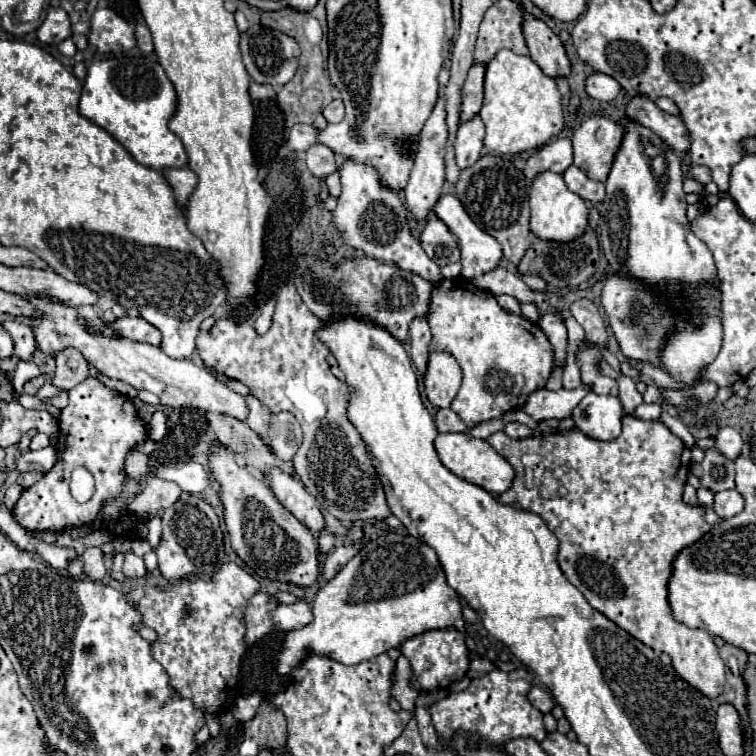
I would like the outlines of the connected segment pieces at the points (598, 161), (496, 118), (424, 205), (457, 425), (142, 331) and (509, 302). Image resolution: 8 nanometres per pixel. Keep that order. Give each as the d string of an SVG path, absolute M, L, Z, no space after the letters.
M606 117L586 119L572 135L574 165L578 165L590 179L604 181L618 143L622 141L622 127Z
M510 49L498 51L486 67L484 107L480 117L486 125L484 147L494 155L516 155L538 149L554 139L564 127L556 81L546 77L530 57L516 55Z
M440 93L428 121L424 123L424 129L420 133L420 141L418 141L418 151L414 155L414 167L410 171L410 179L408 185L404 189L404 197L406 197L406 207L410 209L410 213L424 221L428 217L428 213L432 211L432 205L438 201L440 193L442 193L442 185L446 183L446 163L444 163L444 155L446 155L446 143L448 143L448 123L446 123L446 97Z
M438 409L434 415L436 421L436 429L438 433L446 433L446 431L468 431L468 427L458 419L458 415L452 409Z
M122 317L114 323L108 323L110 331L114 331L114 335L126 335L128 339L134 341L144 341L150 345L160 345L160 331L150 325L148 321L144 321L142 317Z
M498 295L496 299L498 299L498 305L500 305L504 311L508 311L508 313L512 313L512 315L522 315L520 303L518 303L514 297L510 297L510 295Z

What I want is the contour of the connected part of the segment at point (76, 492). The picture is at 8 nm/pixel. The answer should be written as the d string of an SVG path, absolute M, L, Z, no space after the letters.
M74 467L70 491L72 491L72 497L80 503L88 501L94 495L94 477L86 467Z

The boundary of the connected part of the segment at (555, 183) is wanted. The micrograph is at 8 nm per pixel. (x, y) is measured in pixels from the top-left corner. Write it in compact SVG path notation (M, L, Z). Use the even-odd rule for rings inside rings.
M542 171L532 179L532 185L528 189L528 201L530 201L530 231L546 241L570 241L588 225L588 207L586 203L572 193L560 173Z

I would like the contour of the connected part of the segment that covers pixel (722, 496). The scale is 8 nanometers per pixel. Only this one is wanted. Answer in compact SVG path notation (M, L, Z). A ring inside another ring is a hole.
M736 489L714 493L714 511L718 517L728 519L744 509L744 497Z

